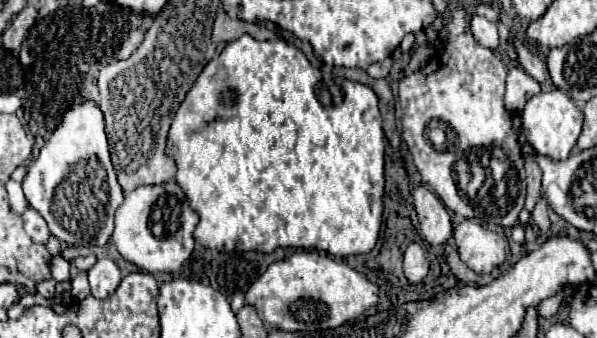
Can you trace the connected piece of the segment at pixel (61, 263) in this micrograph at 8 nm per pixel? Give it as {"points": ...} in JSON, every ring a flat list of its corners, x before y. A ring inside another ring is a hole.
{"points":[[58,255,58,257,52,259,52,277,54,277,58,283,70,281,70,263,68,263,62,255]]}

